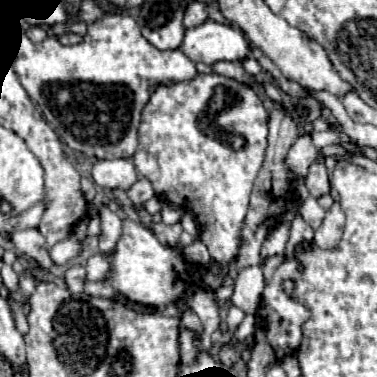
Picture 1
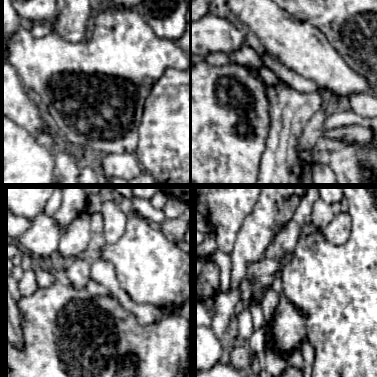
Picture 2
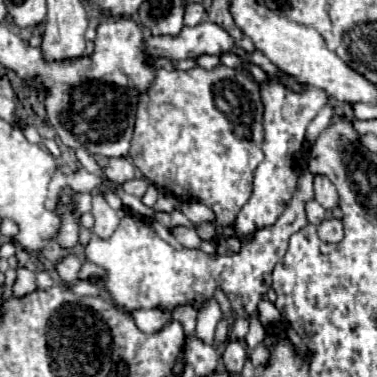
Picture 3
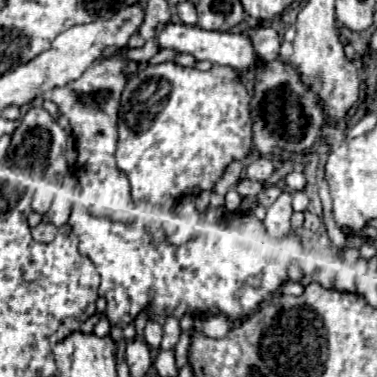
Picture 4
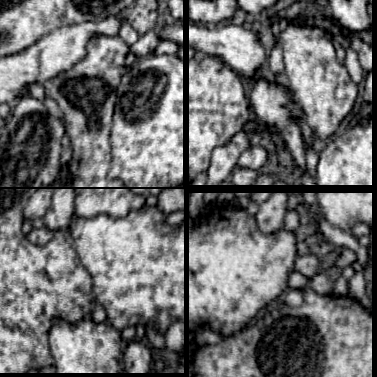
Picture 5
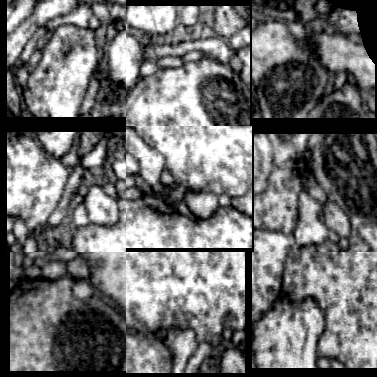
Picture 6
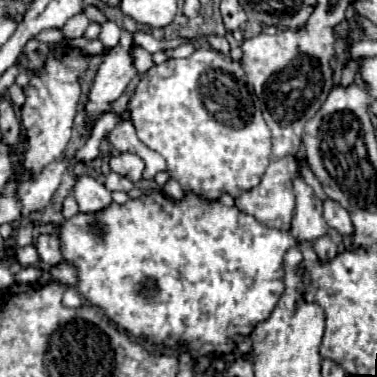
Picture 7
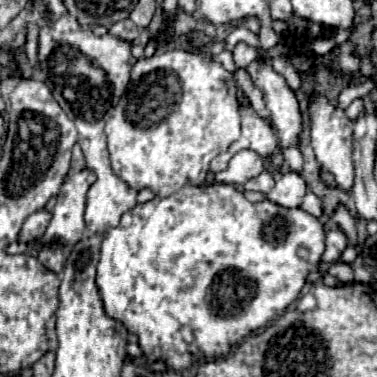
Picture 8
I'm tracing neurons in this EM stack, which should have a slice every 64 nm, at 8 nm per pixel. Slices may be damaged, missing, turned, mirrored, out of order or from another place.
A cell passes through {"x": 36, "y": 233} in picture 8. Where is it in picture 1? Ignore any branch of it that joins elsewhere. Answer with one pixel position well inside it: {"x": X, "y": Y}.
{"x": 318, "y": 183}

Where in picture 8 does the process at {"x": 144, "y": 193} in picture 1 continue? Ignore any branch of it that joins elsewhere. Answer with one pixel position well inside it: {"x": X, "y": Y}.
{"x": 262, "y": 184}

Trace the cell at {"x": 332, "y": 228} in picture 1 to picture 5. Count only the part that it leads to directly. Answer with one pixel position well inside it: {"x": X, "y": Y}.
{"x": 40, "y": 237}

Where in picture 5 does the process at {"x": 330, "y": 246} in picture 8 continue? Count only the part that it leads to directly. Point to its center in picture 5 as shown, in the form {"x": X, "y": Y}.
{"x": 307, "y": 265}

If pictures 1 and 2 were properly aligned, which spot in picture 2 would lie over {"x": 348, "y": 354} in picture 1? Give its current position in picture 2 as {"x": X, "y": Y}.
{"x": 356, "y": 354}

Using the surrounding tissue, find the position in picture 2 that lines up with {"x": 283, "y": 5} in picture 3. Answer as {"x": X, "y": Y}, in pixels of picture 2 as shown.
{"x": 286, "y": 0}

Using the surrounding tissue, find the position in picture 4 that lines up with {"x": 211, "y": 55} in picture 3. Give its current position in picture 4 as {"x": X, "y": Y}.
{"x": 169, "y": 56}

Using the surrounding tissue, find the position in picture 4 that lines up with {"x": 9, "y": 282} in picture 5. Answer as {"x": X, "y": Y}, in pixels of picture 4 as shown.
{"x": 13, "y": 284}

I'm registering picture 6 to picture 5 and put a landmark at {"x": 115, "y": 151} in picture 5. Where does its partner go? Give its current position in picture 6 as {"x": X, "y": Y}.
{"x": 263, "y": 164}

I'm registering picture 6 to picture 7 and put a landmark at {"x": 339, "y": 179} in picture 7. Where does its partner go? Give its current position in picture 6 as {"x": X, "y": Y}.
{"x": 341, "y": 187}

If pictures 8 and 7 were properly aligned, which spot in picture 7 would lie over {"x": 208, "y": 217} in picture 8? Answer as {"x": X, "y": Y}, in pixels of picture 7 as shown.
{"x": 168, "y": 217}

